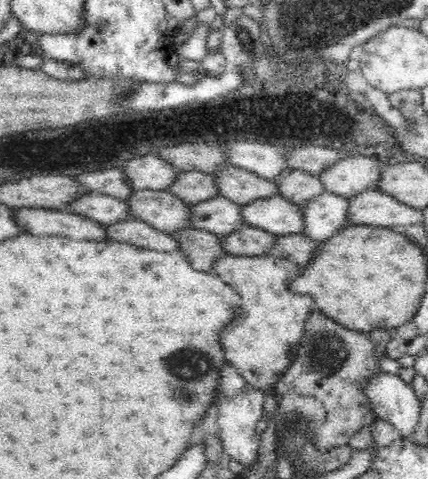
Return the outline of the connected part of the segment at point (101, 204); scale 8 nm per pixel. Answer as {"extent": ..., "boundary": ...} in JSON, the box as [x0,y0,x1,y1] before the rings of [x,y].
{"extent":[66,192,131,227],"boundary":[[[84,192],[66,210],[90,217],[106,227],[131,218],[128,201],[98,193]]]}

